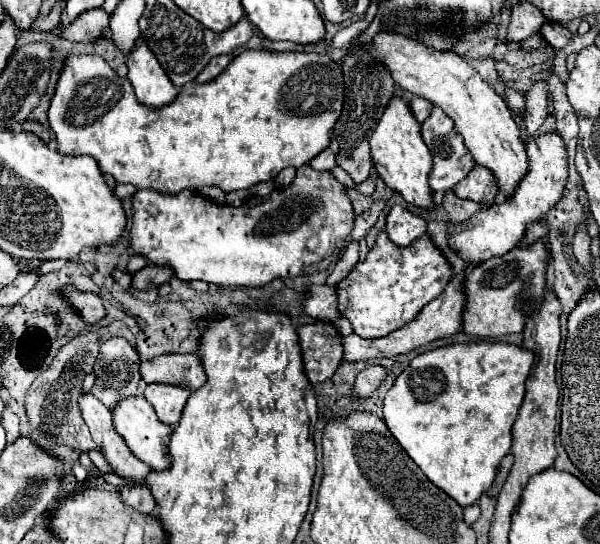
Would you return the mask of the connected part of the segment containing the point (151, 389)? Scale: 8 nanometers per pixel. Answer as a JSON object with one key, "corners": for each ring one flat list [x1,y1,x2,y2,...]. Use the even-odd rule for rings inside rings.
{"corners":[[147,384,145,388,145,398,151,402,151,406,155,408,157,416,161,422,175,426,181,418,181,410,189,398,189,392,177,386,165,386,165,384]]}

